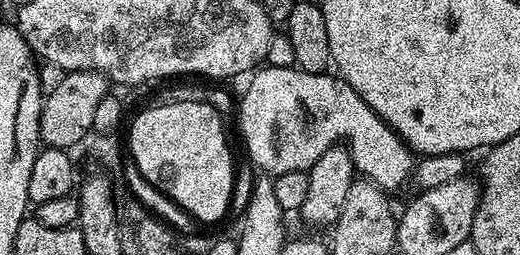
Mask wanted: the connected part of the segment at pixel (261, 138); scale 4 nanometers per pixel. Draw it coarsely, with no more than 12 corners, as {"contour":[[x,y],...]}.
{"contour":[[266,65],[236,105],[266,175],[344,142],[387,191],[416,160],[347,81]]}

